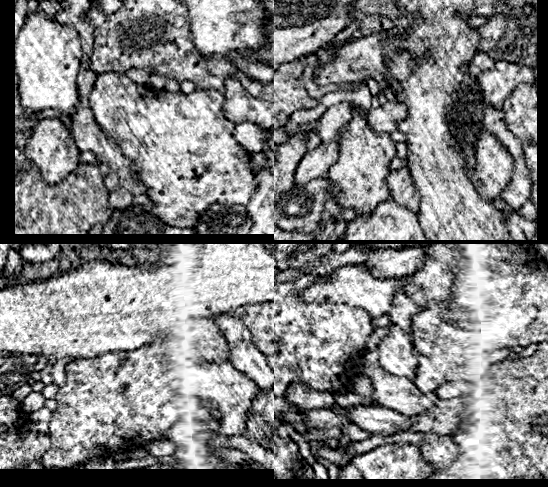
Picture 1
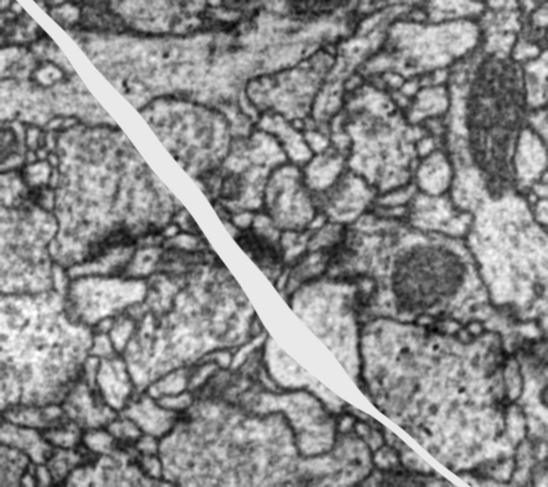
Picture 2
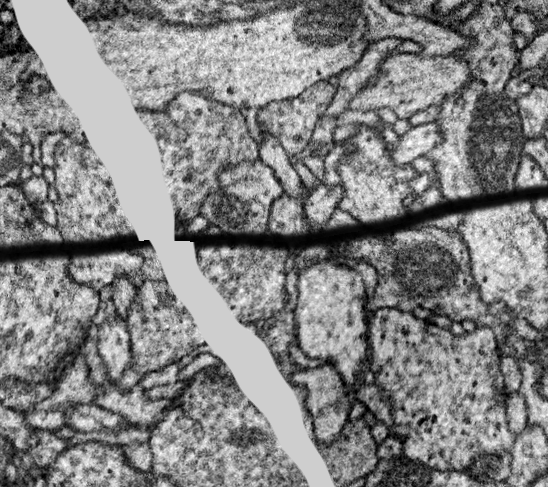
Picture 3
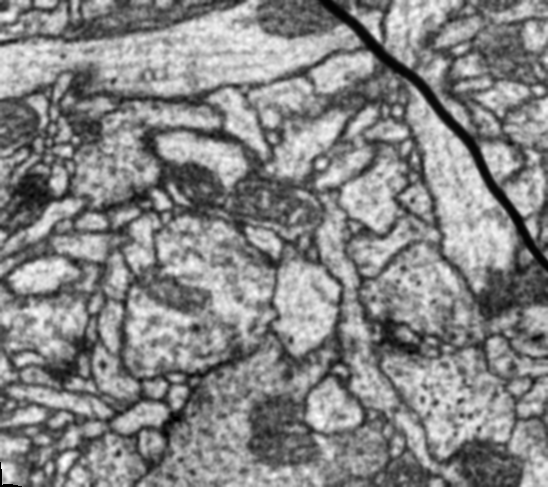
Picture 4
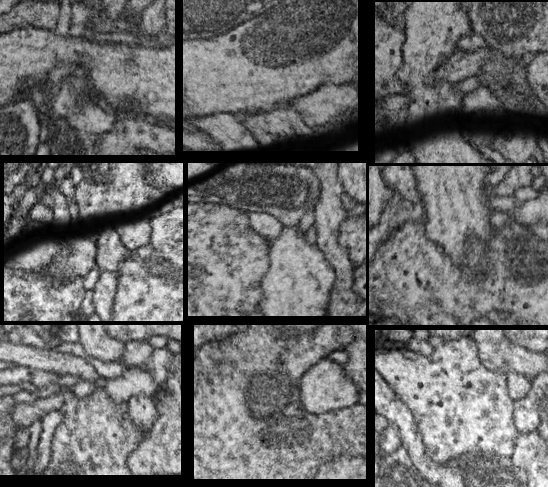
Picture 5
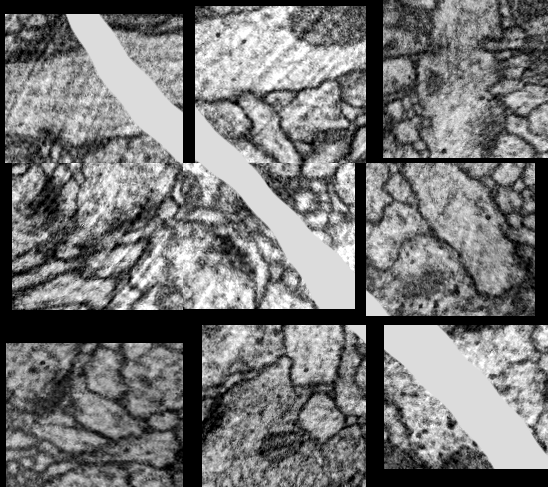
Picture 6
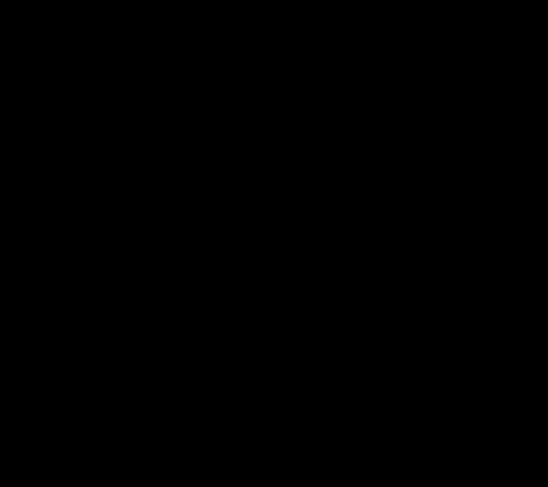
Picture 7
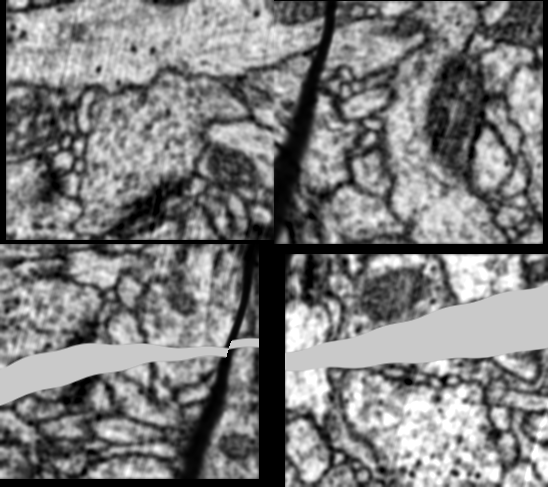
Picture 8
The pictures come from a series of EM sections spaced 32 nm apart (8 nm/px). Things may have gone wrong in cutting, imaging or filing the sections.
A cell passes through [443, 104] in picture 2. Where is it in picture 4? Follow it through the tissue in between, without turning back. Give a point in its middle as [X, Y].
[390, 131]

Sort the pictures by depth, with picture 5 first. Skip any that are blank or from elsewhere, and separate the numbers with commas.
5, 4, 6, 1, 8, 3, 2

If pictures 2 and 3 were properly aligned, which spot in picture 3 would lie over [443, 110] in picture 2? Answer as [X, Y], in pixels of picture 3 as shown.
[439, 146]

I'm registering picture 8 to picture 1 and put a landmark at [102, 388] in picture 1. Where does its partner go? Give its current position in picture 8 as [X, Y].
[127, 133]

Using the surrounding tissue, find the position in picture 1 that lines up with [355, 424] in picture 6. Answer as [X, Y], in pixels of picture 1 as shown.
[93, 161]

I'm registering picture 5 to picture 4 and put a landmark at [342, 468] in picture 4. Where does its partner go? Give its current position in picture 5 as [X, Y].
[335, 446]

